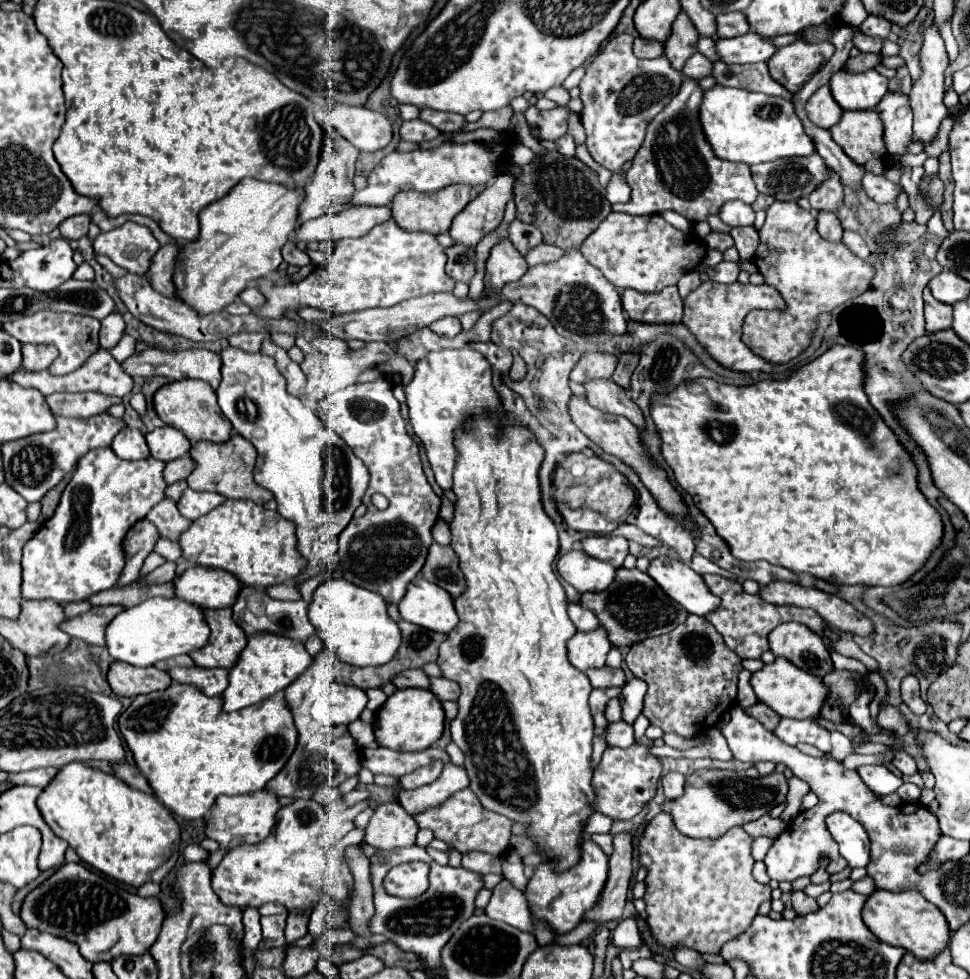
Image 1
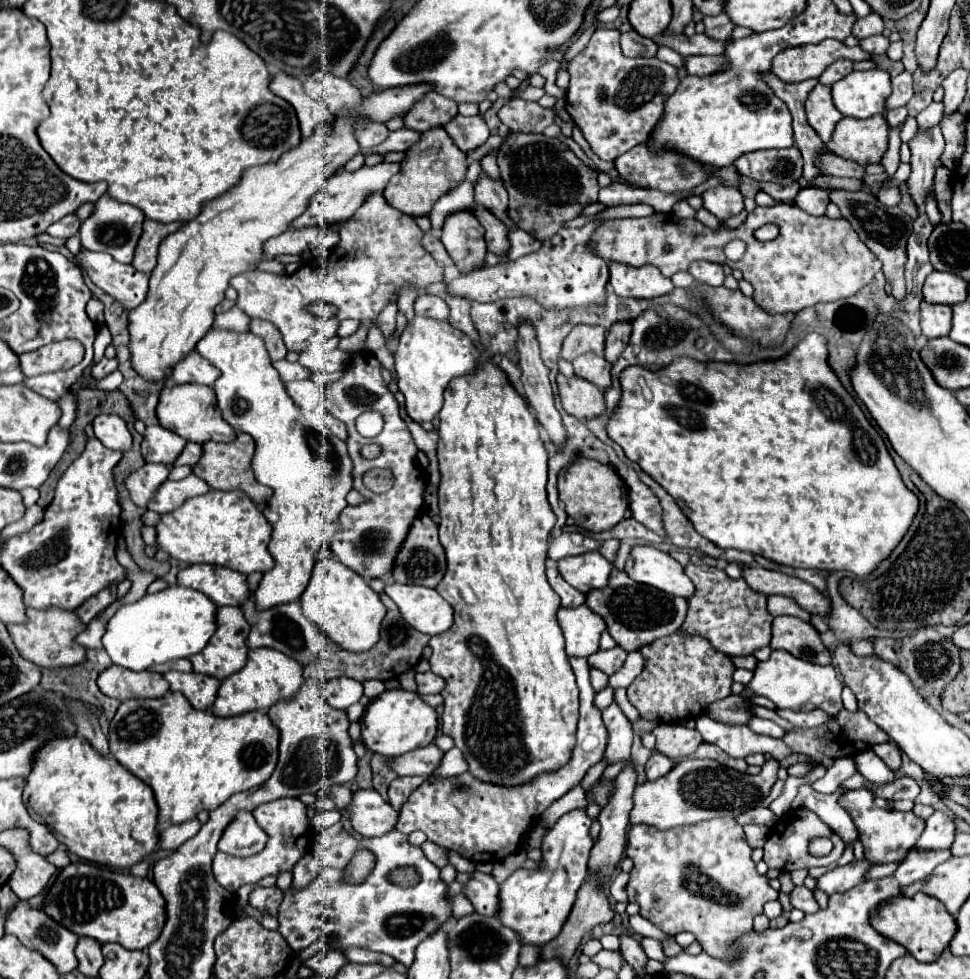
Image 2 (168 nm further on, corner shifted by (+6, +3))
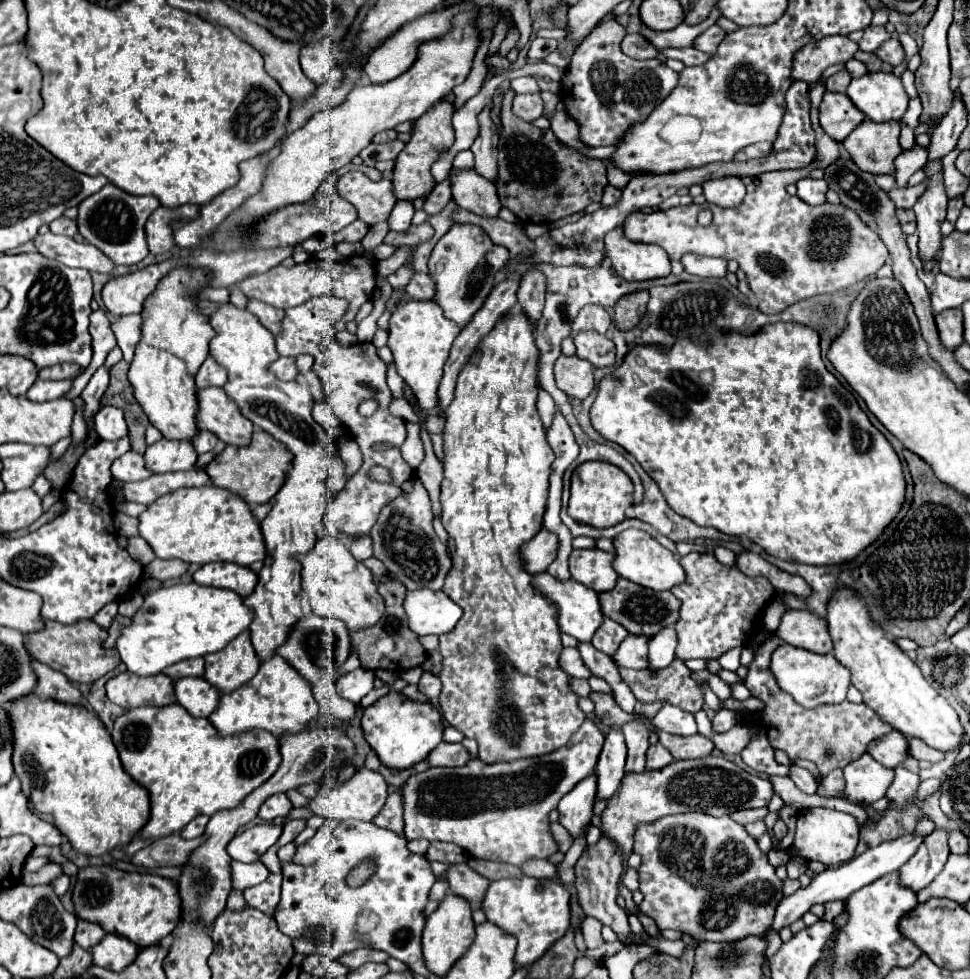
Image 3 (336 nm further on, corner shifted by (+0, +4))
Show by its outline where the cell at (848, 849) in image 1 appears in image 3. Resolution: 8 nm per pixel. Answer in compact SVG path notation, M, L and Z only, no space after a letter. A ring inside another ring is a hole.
M790 766L790 778L794 780L794 784L796 784L802 792L806 792L806 794L816 794L818 782L814 780L814 776L812 776L808 770L798 768L798 766Z

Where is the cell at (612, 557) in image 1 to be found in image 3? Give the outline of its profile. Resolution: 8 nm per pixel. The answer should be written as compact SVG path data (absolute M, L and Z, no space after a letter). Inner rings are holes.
M540 530L540 534L536 534L536 538L532 538L528 542L528 546L524 546L524 562L526 562L526 570L540 574L548 568L548 564L556 558L558 552L558 536L554 532L548 530Z

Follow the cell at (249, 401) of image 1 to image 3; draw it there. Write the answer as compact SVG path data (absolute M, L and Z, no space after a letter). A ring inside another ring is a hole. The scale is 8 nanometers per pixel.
M228 302L210 316L210 324L216 332L216 336L210 340L210 356L228 370L228 382L224 384L226 394L236 402L244 418L288 446L286 450L294 456L286 472L286 482L274 498L272 510L260 522L268 556L264 560L264 568L258 574L254 592L244 600L244 604L254 610L254 620L248 628L252 634L252 644L260 660L266 660L274 654L276 646L286 640L292 622L302 618L302 566L298 556L314 548L324 524L324 512L334 498L332 490L328 488L328 474L332 470L332 440L328 432L322 430L322 426L310 416L314 404L310 388L298 382L278 380L276 374L270 372L270 364L278 360L280 354L276 350L274 336L264 330L260 322L256 322L254 314Z

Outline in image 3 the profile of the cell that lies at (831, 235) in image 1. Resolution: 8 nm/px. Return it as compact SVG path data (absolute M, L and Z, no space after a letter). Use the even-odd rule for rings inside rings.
M806 176L806 178L798 180L796 186L798 186L798 198L804 200L806 204L818 206L818 204L824 204L826 202L828 186L826 186L824 180L814 180L814 178Z

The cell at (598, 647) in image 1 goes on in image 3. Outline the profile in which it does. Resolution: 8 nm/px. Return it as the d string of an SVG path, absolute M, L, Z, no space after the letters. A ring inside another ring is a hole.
M534 574L534 586L544 592L544 596L552 598L558 608L560 608L560 618L558 618L558 624L560 624L560 630L572 638L576 638L578 642L590 642L592 636L596 634L596 630L602 626L604 622L604 614L600 610L600 604L598 604L598 594L582 584L578 584L576 580L568 580L568 582L560 582L556 578L552 578L550 574Z

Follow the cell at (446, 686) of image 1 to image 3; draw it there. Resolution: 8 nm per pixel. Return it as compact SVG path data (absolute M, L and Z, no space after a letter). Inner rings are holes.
M424 672L420 682L418 682L418 688L430 698L430 700L436 700L440 696L440 690L442 690L442 682L438 676L430 674L430 672Z

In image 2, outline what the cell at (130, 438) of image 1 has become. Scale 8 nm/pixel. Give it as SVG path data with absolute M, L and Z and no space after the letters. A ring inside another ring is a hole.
M98 415L92 421L94 435L108 447L116 451L128 451L132 447L132 435L126 423L118 415Z

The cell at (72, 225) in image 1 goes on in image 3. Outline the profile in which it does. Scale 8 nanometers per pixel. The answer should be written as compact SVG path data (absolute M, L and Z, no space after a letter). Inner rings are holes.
M60 216L56 218L52 224L50 224L50 230L54 234L62 234L62 236L74 236L78 232L78 222L72 220L72 218L66 218L66 216Z

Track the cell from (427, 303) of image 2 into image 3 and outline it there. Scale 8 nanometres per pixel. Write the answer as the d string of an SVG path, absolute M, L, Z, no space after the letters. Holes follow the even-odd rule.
M414 274L410 284L406 286L406 294L414 300L434 300L436 296L436 282L426 274Z

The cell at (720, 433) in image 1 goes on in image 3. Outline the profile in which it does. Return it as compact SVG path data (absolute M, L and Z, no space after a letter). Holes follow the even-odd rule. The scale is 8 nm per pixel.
M776 322L776 324L768 324L764 330L760 330L760 334L754 334L754 336L742 336L742 334L708 334L706 336L700 336L696 340L692 338L682 338L680 342L676 342L676 346L672 346L670 352L664 352L656 346L642 346L642 348L636 348L632 350L626 358L624 358L624 364L620 368L616 368L610 376L606 376L602 382L600 382L600 390L598 390L598 396L590 408L590 418L592 418L592 426L596 432L600 432L606 440L610 442L616 442L620 444L626 452L630 452L638 464L654 478L654 482L660 486L660 490L664 492L664 498L668 500L668 504L672 506L672 510L676 510L680 516L686 516L690 518L692 522L696 522L698 526L710 526L710 528L716 528L720 530L722 534L728 534L728 536L748 536L752 542L756 542L760 548L766 550L766 554L774 556L774 558L780 558L780 560L788 560L788 562L802 562L802 564L846 564L850 560L854 560L860 552L864 552L868 546L872 546L884 532L886 528L894 522L894 518L898 516L898 512L902 510L904 506L904 500L906 500L906 480L904 480L904 472L902 472L902 464L900 464L900 458L898 454L894 452L894 448L890 446L890 442L886 440L886 436L876 430L868 416L864 414L864 410L858 406L856 398L838 382L838 378L834 374L830 374L824 366L824 360L822 360L822 354L820 354L820 336L816 334L816 330L808 328L808 326L796 326L792 322Z

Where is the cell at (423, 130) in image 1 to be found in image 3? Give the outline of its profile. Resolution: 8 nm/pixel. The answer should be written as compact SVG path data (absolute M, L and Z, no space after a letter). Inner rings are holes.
M390 140L386 144L370 144L360 152L360 158L364 162L378 162L378 160L394 160L402 150L404 150L406 142L402 140Z

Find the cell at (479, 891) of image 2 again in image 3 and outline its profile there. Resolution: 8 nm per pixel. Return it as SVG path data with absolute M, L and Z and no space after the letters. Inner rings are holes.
M454 864L450 866L450 870L446 872L446 880L450 884L450 890L468 900L472 908L478 908L484 900L484 894L490 886L490 880L482 874L478 874L476 870L472 870L468 864Z

